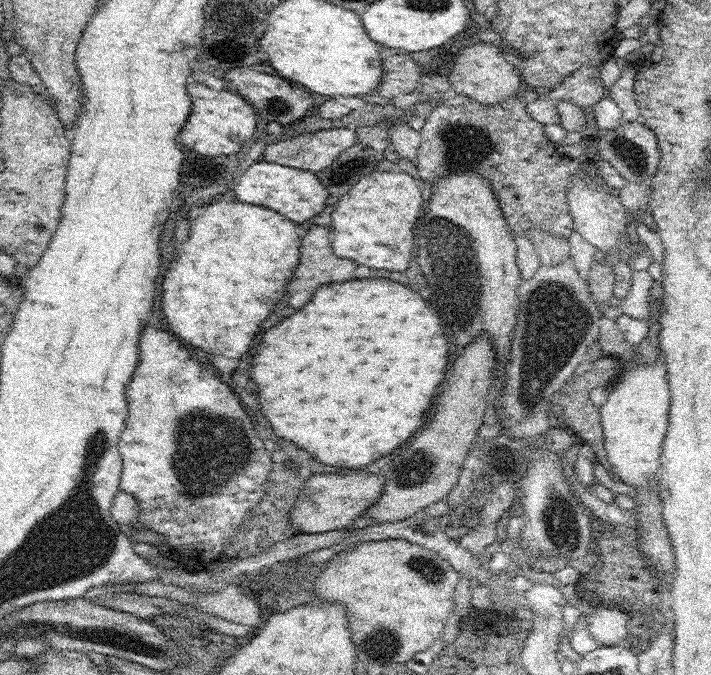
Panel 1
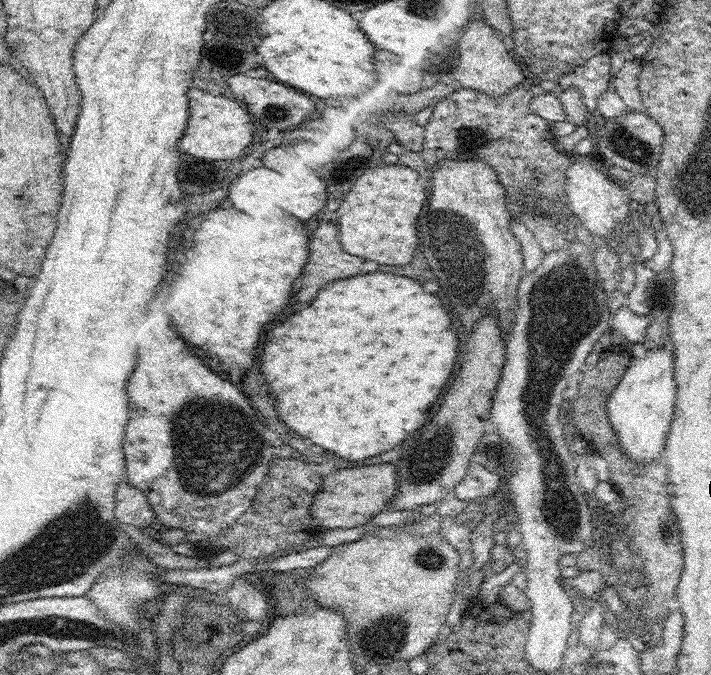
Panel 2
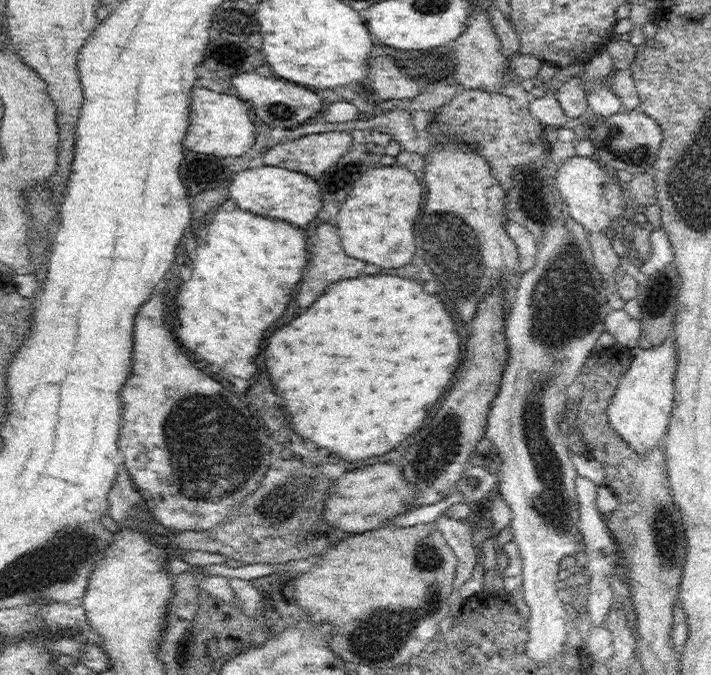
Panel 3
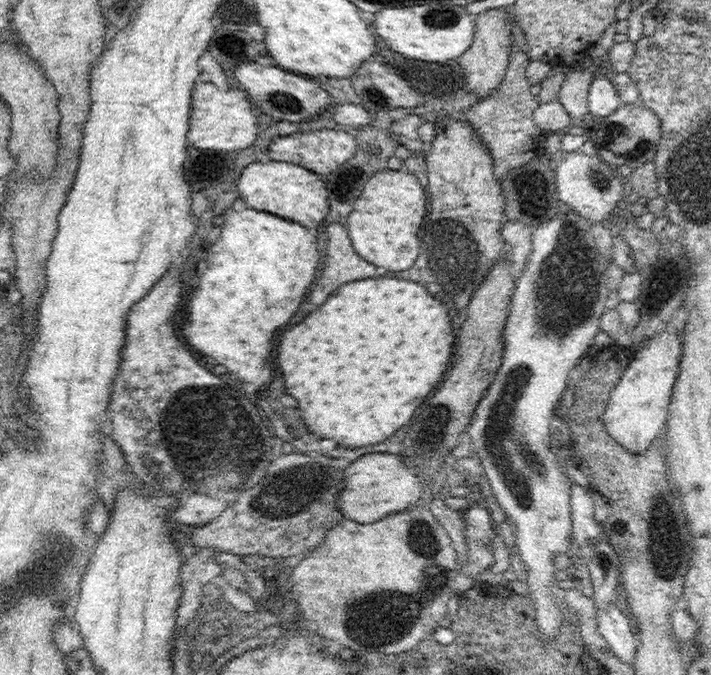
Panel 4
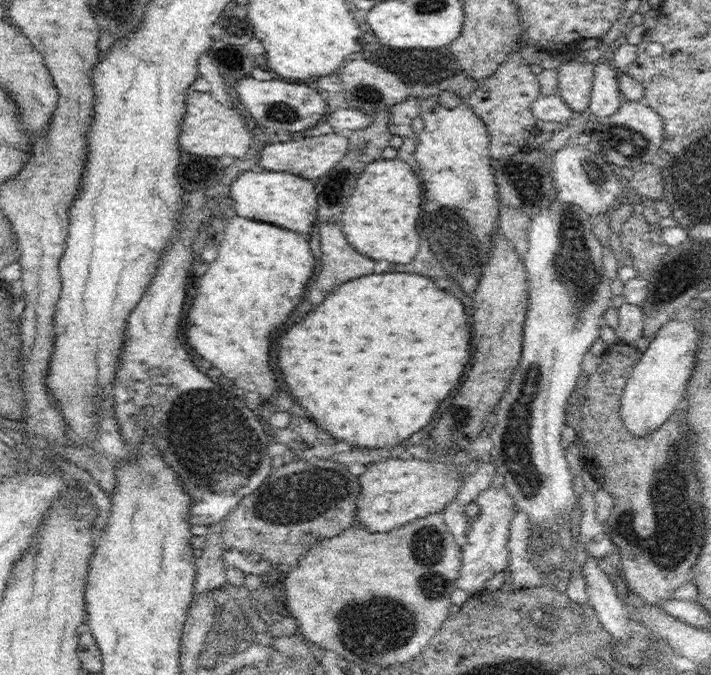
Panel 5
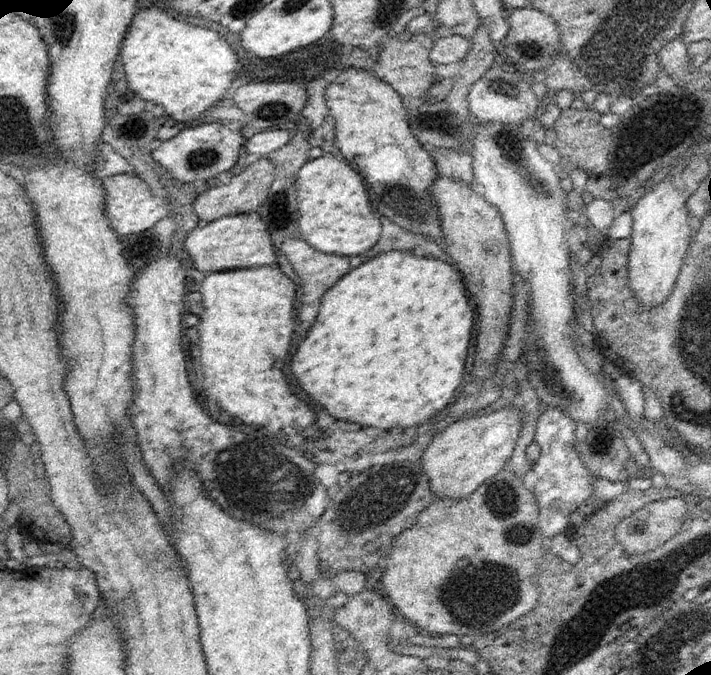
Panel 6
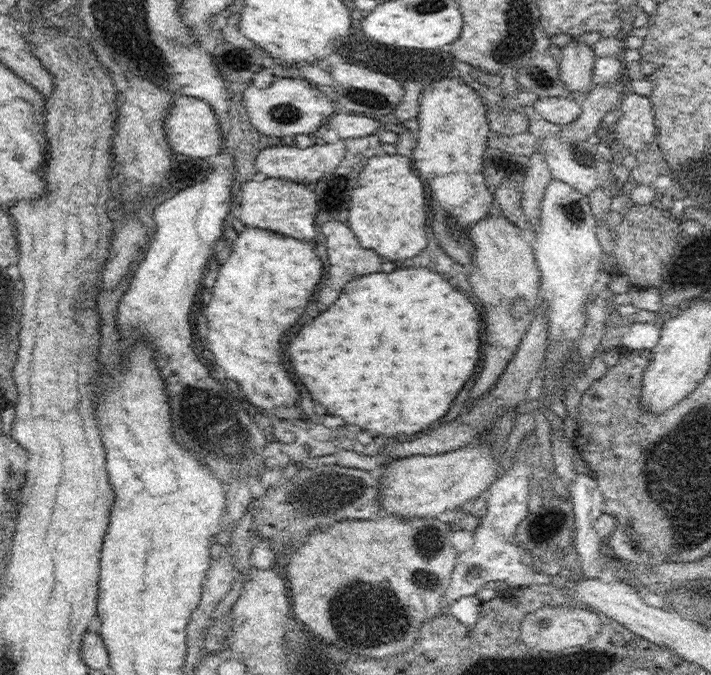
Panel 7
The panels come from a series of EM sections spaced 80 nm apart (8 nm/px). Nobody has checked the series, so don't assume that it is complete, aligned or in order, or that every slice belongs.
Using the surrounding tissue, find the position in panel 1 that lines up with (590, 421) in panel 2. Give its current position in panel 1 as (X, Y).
(587, 425)

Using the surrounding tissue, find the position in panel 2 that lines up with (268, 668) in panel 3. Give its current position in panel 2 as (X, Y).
(271, 664)

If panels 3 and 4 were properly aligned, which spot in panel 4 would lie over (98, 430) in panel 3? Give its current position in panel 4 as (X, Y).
(91, 424)

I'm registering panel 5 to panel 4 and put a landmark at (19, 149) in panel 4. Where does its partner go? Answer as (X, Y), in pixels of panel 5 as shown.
(18, 140)

